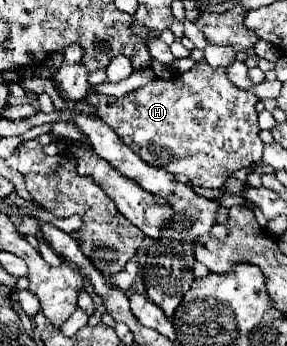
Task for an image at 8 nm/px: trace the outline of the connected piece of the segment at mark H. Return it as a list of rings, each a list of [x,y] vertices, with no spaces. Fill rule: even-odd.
[[[203,59],[191,71],[173,73],[171,79],[155,77],[145,87],[131,91],[125,97],[109,97],[101,93],[93,93],[85,103],[93,105],[97,115],[123,139],[127,147],[131,147],[143,161],[151,163],[151,167],[165,169],[169,173],[185,173],[189,181],[197,187],[219,189],[225,185],[229,175],[237,169],[249,167],[255,161],[261,161],[263,141],[259,139],[259,125],[257,125],[257,97],[249,91],[235,87],[227,71],[223,67],[213,69]]]

